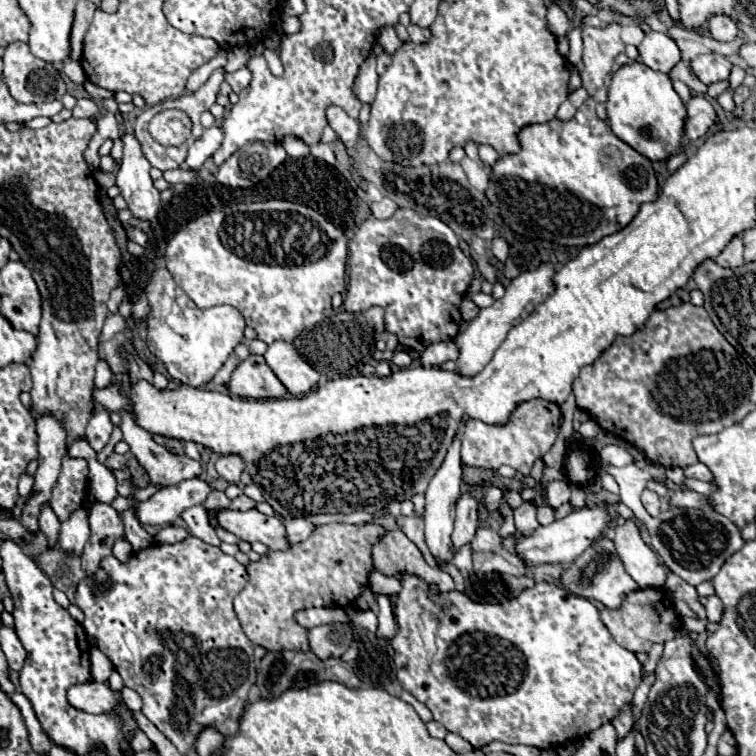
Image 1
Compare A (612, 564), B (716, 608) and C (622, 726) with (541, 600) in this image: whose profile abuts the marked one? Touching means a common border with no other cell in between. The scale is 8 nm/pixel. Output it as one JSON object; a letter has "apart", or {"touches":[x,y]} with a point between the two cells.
{"A":{"touches":[573,592]},"B":"apart","C":{"touches":[620,710]}}

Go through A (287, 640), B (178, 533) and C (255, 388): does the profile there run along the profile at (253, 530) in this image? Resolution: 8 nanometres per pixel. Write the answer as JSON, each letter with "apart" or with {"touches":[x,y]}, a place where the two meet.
{"A":{"touches":[279,551]},"B":"apart","C":"apart"}

